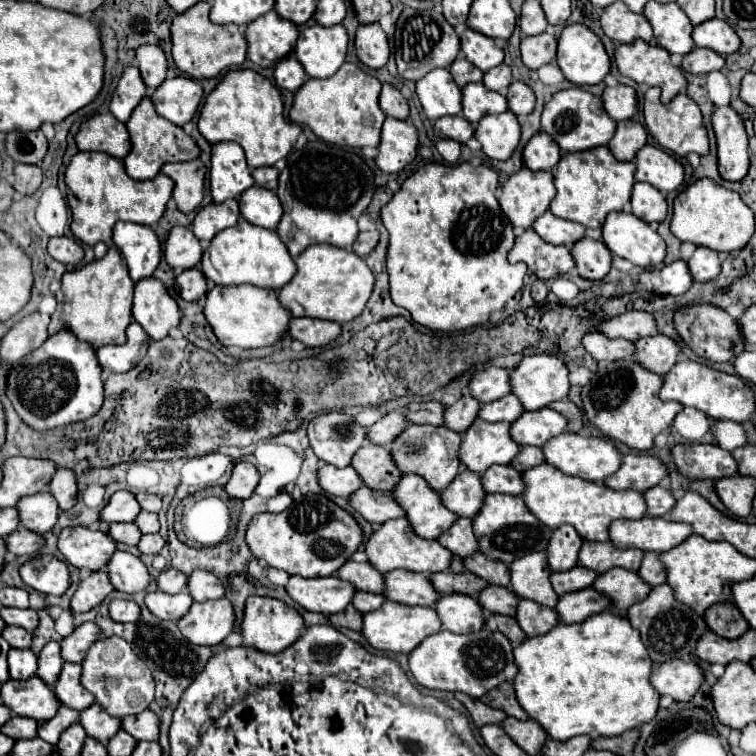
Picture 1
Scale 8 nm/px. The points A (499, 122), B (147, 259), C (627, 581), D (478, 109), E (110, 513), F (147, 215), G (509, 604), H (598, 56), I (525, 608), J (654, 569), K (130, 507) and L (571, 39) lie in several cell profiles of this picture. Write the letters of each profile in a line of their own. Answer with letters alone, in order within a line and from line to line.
A
B
C
D
E K
F
G
H L
I
J

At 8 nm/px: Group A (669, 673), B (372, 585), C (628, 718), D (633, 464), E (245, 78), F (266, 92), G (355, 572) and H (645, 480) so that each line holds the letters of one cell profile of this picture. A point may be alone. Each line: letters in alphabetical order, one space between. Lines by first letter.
A
B G
C
D H
E F

